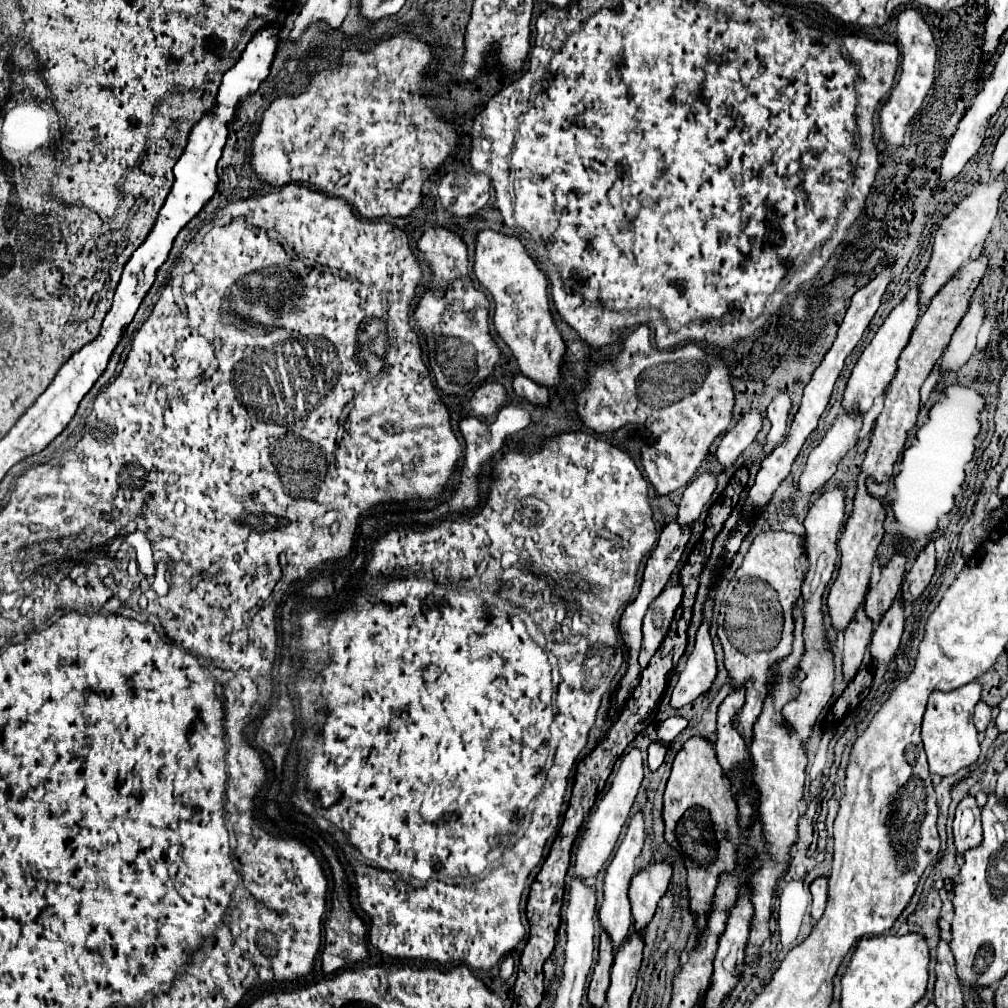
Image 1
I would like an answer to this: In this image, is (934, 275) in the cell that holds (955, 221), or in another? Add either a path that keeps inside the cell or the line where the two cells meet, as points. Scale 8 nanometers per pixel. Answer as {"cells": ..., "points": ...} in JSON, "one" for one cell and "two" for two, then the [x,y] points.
{"cells":"one","points":[[955,250]]}

